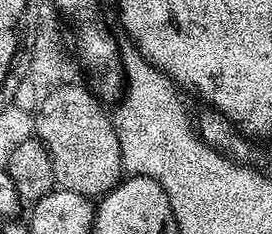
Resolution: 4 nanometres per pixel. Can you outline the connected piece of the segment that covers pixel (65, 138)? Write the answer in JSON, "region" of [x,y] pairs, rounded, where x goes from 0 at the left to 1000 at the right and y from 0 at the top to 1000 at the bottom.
{"region":[[[257,359],[202,372],[125,491],[121,568],[176,632],[199,774],[224,808],[346,855],[449,774],[434,568],[393,457],[342,380]]]}

